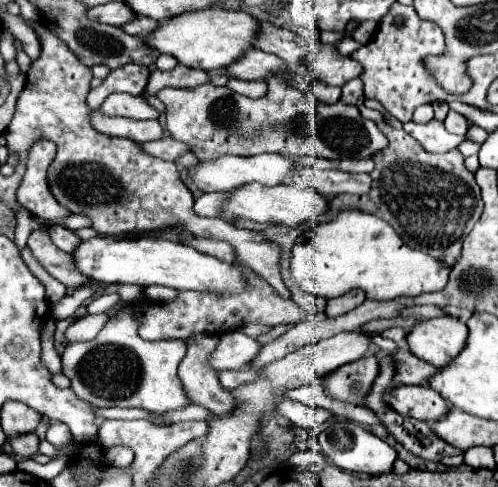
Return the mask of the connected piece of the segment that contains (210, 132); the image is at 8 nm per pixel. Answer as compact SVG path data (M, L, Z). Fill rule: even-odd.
M274 74L268 78L266 96L252 100L248 96L240 96L230 88L218 88L214 84L200 84L196 88L162 88L156 94L166 106L166 124L172 138L186 142L192 146L192 152L200 160L212 160L224 154L232 156L254 156L262 152L276 152L290 158L310 156L310 158L328 158L328 160L346 160L346 158L370 158L376 152L388 146L386 136L380 132L374 120L366 120L360 116L356 106L348 106L344 102L336 104L320 104L312 100L310 92L300 92L290 88L282 74Z

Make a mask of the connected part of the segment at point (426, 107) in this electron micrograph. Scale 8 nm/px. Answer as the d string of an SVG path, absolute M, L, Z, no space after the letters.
M422 104L422 106L416 108L412 120L416 120L416 122L430 122L432 118L434 118L434 110L432 110L432 106L430 106L430 104Z

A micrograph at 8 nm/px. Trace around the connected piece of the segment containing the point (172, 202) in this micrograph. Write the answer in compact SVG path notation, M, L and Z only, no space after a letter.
M36 24L34 30L36 30L40 42L42 42L42 54L40 54L38 60L32 62L32 68L26 76L26 86L24 86L24 90L22 90L18 102L16 102L16 112L14 112L14 118L8 126L8 136L10 136L10 132L20 132L26 138L32 136L30 140L38 140L38 138L50 138L48 134L52 134L52 142L58 146L56 160L52 162L52 166L48 170L48 184L50 184L50 190L52 190L54 198L62 206L68 206L68 210L72 210L72 214L90 216L92 218L92 228L98 230L100 234L106 234L106 236L160 232L160 230L180 226L180 228L186 228L196 238L224 240L224 242L234 246L236 258L246 268L250 268L258 276L262 276L276 290L278 296L290 298L290 292L280 278L280 270L276 270L276 262L280 258L280 248L272 242L264 242L264 238L260 238L258 232L238 228L238 226L234 226L234 224L230 224L222 218L196 216L194 208L192 208L194 206L194 196L186 188L186 184L180 180L180 174L178 174L178 168L176 168L174 162L166 162L166 160L160 160L160 158L154 158L154 156L146 154L140 148L140 144L136 144L134 140L108 136L108 134L102 134L102 132L94 130L92 124L90 124L92 110L86 104L86 96L90 92L90 80L92 80L90 68L84 66L76 58L76 54L66 46L66 42L56 38L42 24Z

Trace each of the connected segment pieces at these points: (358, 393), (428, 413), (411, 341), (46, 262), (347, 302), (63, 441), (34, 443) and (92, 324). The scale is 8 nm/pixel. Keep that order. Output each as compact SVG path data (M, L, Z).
M362 356L350 364L342 364L330 372L324 380L324 390L330 398L360 406L372 390L374 380L380 374L376 356Z
M400 386L386 394L390 408L402 416L436 422L448 414L448 402L428 386Z
M442 316L418 322L408 334L408 346L418 358L442 368L448 366L466 346L468 326L456 318Z
M46 228L34 230L28 238L28 246L30 246L32 254L40 260L40 264L56 280L60 280L66 288L80 288L80 286L90 284L88 276L84 276L84 274L80 274L80 270L76 270L72 254L66 254L52 244Z
M350 290L350 292L346 292L346 294L338 296L338 298L328 300L326 316L334 318L334 316L340 316L340 314L346 314L346 312L354 310L356 306L360 306L364 300L366 300L364 290Z
M56 422L56 424L52 424L52 426L48 428L48 432L46 432L46 440L52 442L54 446L66 446L68 442L72 442L72 434L70 434L68 426Z
M22 434L16 438L10 438L10 444L14 448L14 454L22 456L22 458L32 458L38 454L38 436L36 434Z
M105 313L87 315L74 321L74 323L67 328L65 337L70 343L93 340L103 328L107 319Z

